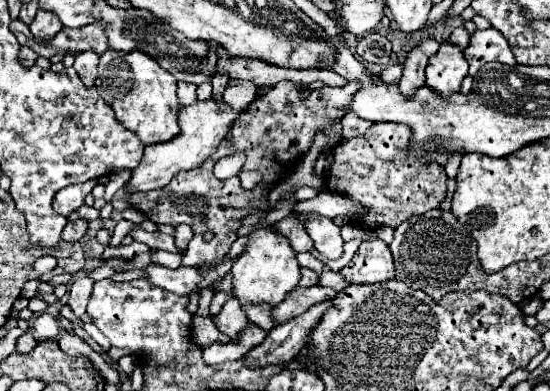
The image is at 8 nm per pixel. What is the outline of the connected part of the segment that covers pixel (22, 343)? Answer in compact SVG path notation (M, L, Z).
M27 330L27 332L23 332L23 336L17 340L17 350L19 350L19 352L31 352L31 350L35 348L35 344L37 344L37 340L35 340L33 334Z

